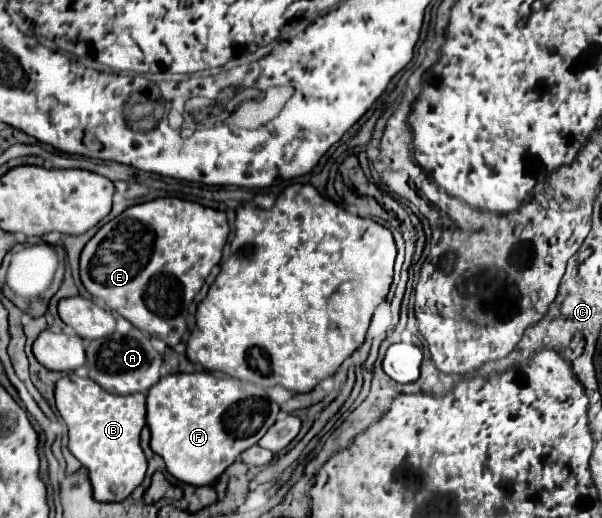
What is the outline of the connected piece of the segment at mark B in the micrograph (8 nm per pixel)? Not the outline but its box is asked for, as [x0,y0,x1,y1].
[56,374,146,502]

